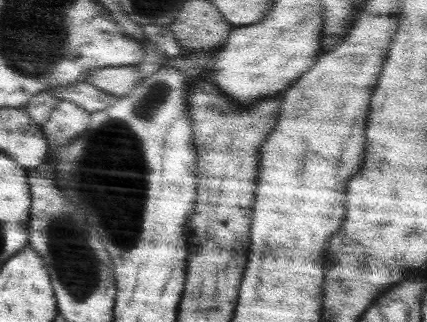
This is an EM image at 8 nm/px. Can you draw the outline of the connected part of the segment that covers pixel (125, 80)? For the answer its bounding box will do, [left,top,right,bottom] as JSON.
[86,65,141,97]

